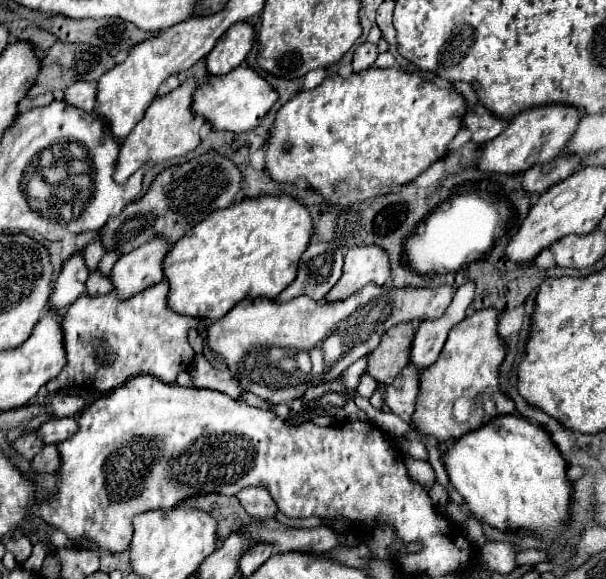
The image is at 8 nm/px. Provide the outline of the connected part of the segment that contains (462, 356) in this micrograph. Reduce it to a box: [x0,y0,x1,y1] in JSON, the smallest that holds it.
[411,309,515,443]

